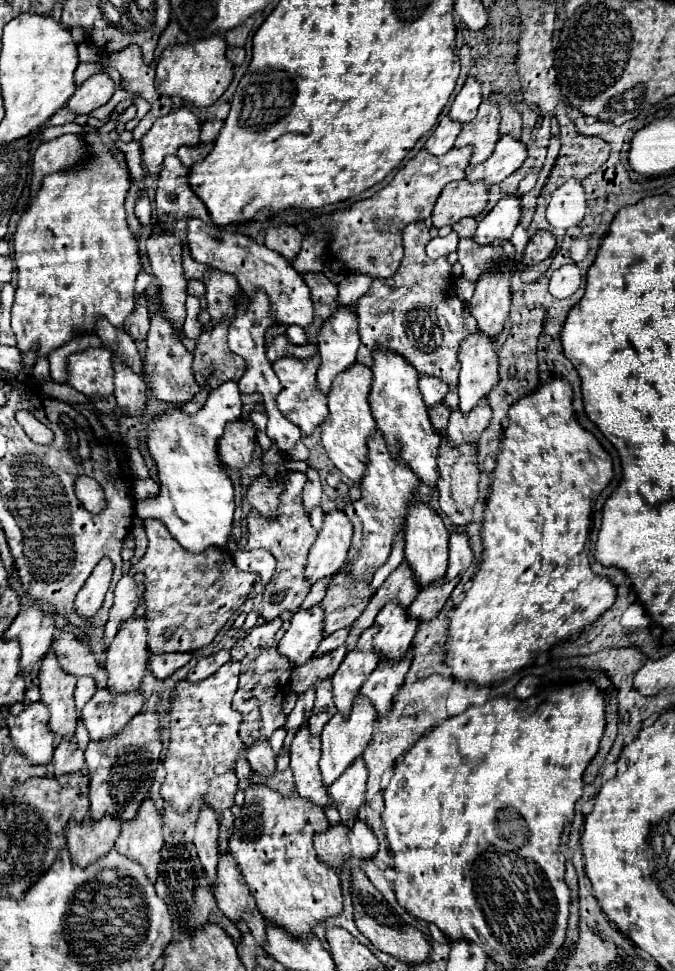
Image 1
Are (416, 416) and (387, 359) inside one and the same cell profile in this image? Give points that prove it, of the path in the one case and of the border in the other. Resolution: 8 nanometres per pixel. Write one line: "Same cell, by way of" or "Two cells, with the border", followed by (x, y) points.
Same cell, by way of (393, 389)

